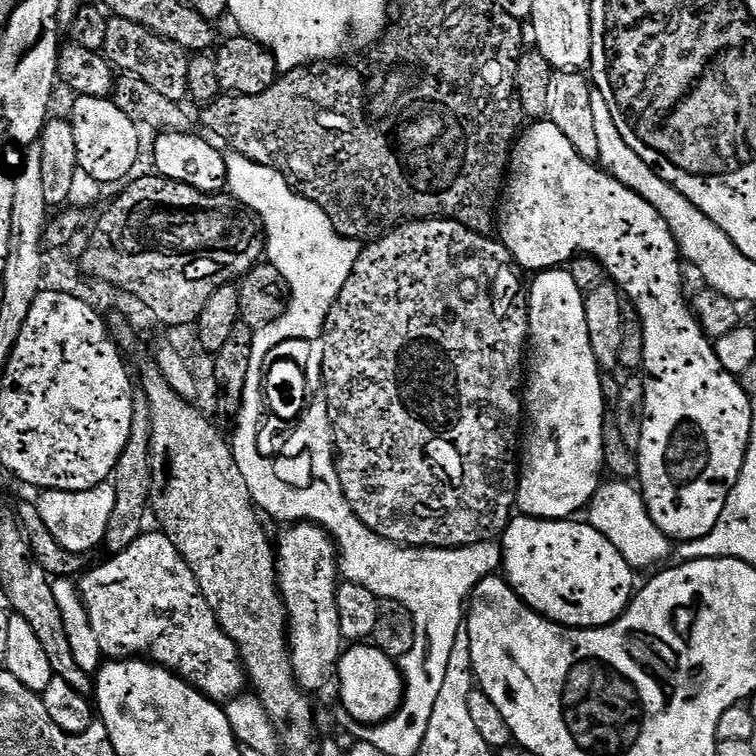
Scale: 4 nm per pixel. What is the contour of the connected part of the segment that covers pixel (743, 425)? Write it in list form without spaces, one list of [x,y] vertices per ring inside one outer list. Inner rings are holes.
[[[540,118],[529,124],[532,125],[529,128],[527,125],[519,133],[516,143],[512,146],[512,155],[508,162],[506,187],[502,192],[502,220],[504,216],[502,243],[504,248],[511,254],[517,265],[521,264],[522,267],[529,268],[532,274],[539,274],[549,268],[567,265],[581,254],[593,256],[603,266],[607,279],[615,284],[626,297],[627,303],[635,306],[644,327],[644,367],[642,369],[644,375],[644,417],[642,418],[642,438],[638,449],[638,487],[648,507],[650,518],[654,518],[658,530],[667,534],[669,540],[683,542],[706,538],[710,534],[710,530],[714,530],[714,526],[718,526],[718,518],[722,514],[724,503],[728,500],[730,490],[734,490],[734,486],[738,482],[738,474],[742,474],[742,462],[746,458],[750,438],[754,435],[754,428],[752,428],[753,397],[749,396],[739,379],[728,373],[722,366],[722,362],[718,362],[715,343],[704,333],[704,327],[696,320],[686,292],[684,296],[684,280],[680,277],[680,264],[682,265],[680,247],[676,245],[674,234],[666,226],[662,214],[658,214],[658,210],[654,210],[654,206],[650,206],[650,202],[646,202],[646,198],[642,198],[638,194],[634,194],[634,190],[622,186],[622,182],[615,180],[609,172],[604,171],[593,161],[582,158],[582,154],[578,154],[578,150],[574,150],[574,146],[570,146],[570,138],[566,138],[566,134],[562,134],[562,130],[558,130],[558,126],[554,126],[551,120]]]

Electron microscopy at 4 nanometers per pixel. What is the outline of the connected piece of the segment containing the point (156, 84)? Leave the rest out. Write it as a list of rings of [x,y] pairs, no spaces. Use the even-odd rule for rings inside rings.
[[[112,16],[106,26],[106,42],[102,49],[113,69],[129,76],[142,78],[158,94],[177,102],[189,99],[188,79],[190,78],[190,54],[173,40],[162,38],[138,22],[126,22],[126,18]]]

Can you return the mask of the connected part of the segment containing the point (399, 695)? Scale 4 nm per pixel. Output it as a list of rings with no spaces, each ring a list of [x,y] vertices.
[[[356,642],[345,647],[340,653],[338,665],[338,680],[340,676],[340,701],[342,708],[352,708],[359,722],[363,724],[376,724],[390,718],[400,708],[404,700],[404,679],[397,661],[386,655],[381,648],[377,648],[368,642]]]

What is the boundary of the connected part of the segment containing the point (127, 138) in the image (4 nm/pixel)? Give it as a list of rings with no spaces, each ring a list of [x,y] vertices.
[[[76,96],[73,101],[70,123],[74,146],[78,150],[79,168],[86,170],[90,178],[98,178],[102,186],[116,184],[119,180],[127,181],[133,175],[132,167],[140,156],[141,129],[130,118],[126,118],[126,114],[122,114],[122,110],[118,110],[110,98]]]

